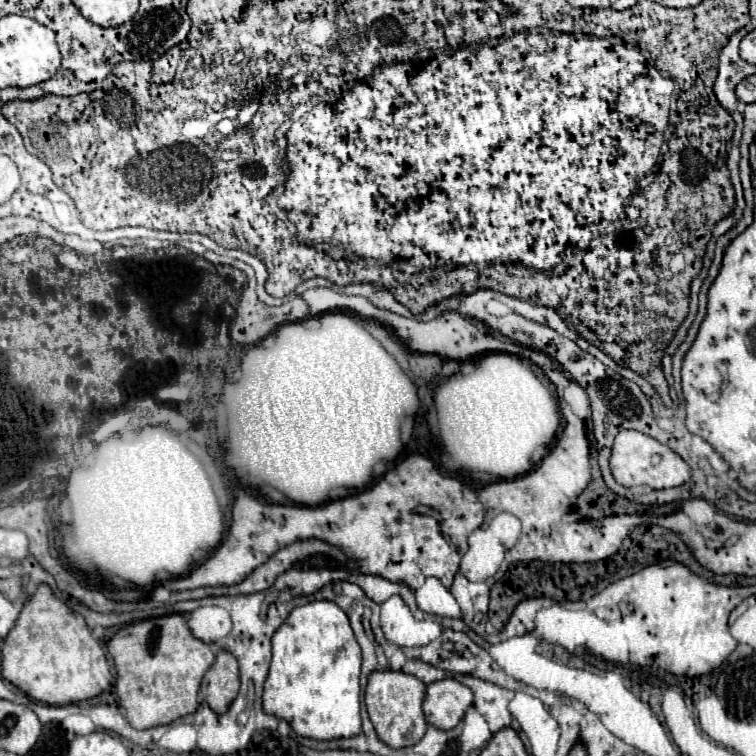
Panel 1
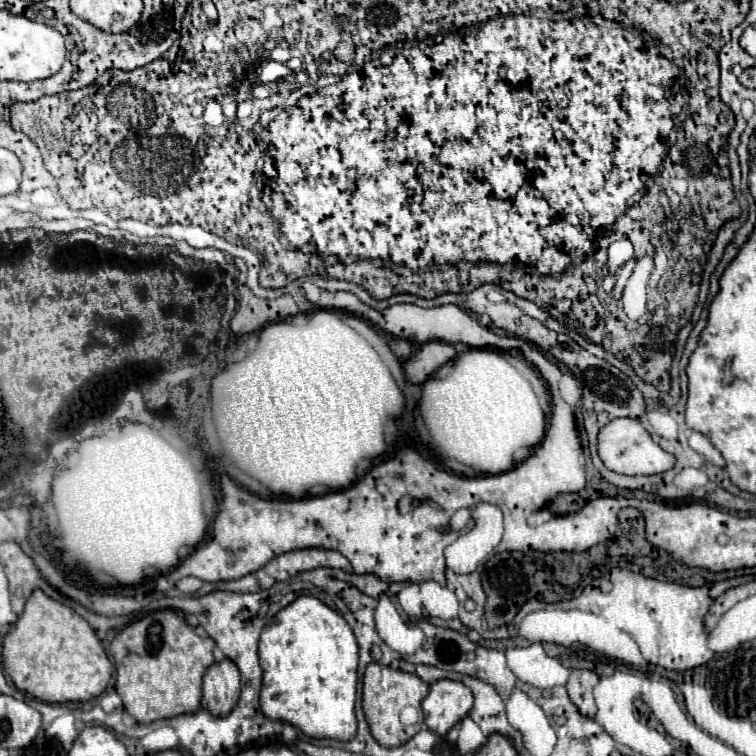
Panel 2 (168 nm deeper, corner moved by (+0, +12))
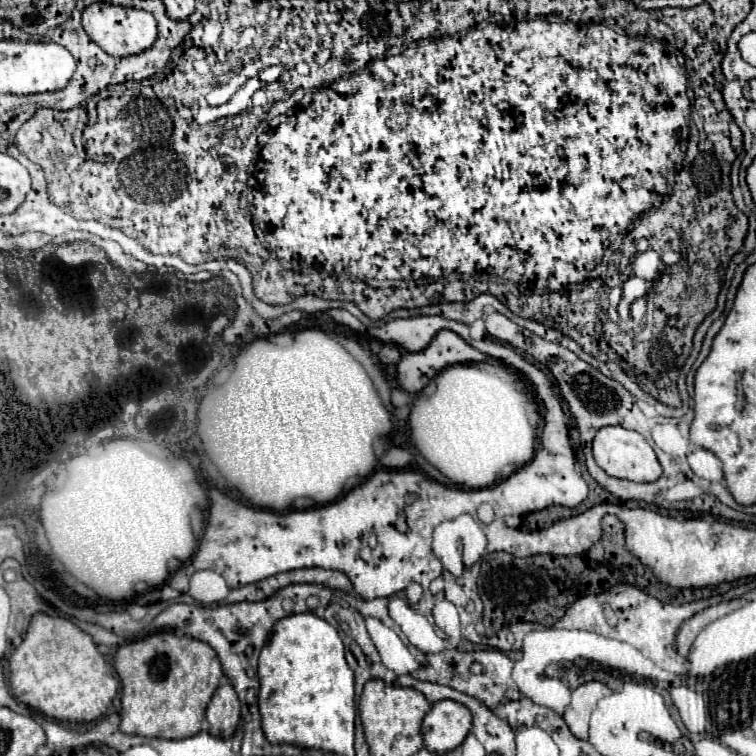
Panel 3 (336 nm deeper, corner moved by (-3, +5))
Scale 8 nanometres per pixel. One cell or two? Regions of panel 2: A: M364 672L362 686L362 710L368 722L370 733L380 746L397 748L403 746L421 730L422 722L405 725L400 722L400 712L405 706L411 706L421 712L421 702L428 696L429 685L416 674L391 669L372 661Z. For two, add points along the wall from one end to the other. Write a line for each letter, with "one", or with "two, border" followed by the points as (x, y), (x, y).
A: one

